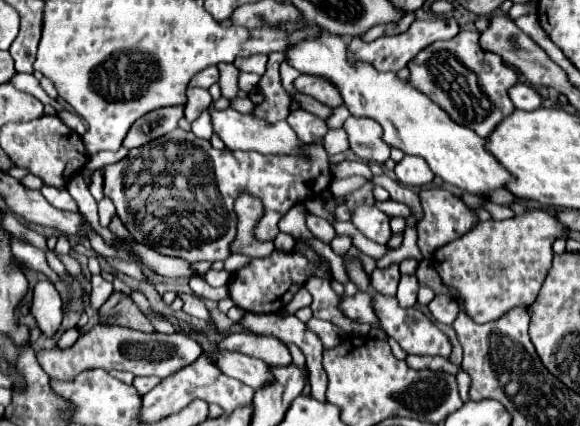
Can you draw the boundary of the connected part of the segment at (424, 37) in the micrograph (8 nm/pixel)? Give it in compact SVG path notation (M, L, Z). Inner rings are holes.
M454 16L452 18L434 18L434 20L414 20L406 32L396 34L396 36L384 36L374 42L364 42L362 38L352 38L348 42L348 60L372 64L378 72L398 72L428 44L432 44L436 40L450 40L458 32L460 32L460 24Z

